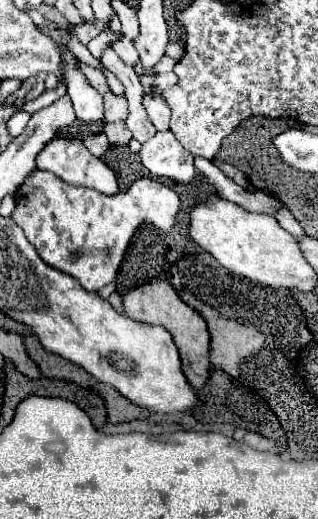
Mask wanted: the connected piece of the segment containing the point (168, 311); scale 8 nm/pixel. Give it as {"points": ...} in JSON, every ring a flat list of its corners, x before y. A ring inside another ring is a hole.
{"points":[[156,281,156,283,130,289,124,295,124,309,130,319,136,319,140,323,150,323,150,325,162,325,170,331,180,351,182,371,188,383,194,389,202,389,206,379,210,377,210,333,208,333,206,321,178,297,174,287,168,281]]}

